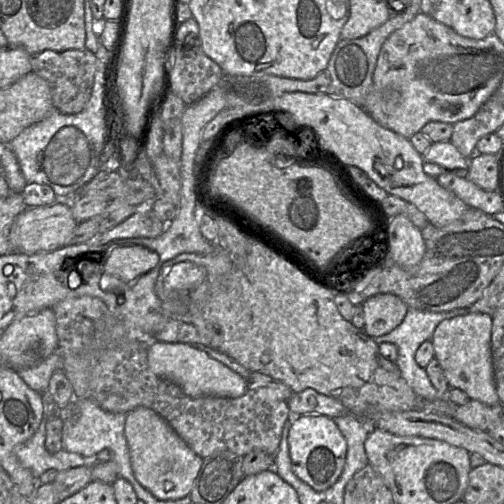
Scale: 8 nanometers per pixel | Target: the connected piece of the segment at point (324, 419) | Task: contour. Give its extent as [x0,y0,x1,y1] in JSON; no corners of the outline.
[288,415,347,491]

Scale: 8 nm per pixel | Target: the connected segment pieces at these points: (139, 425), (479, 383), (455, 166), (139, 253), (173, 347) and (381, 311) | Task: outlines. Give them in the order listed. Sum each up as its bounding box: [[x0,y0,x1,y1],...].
[[124,407,203,500],[431,312,498,405],[423,141,470,178],[100,245,158,295],[147,341,248,398],[362,293,409,338]]

